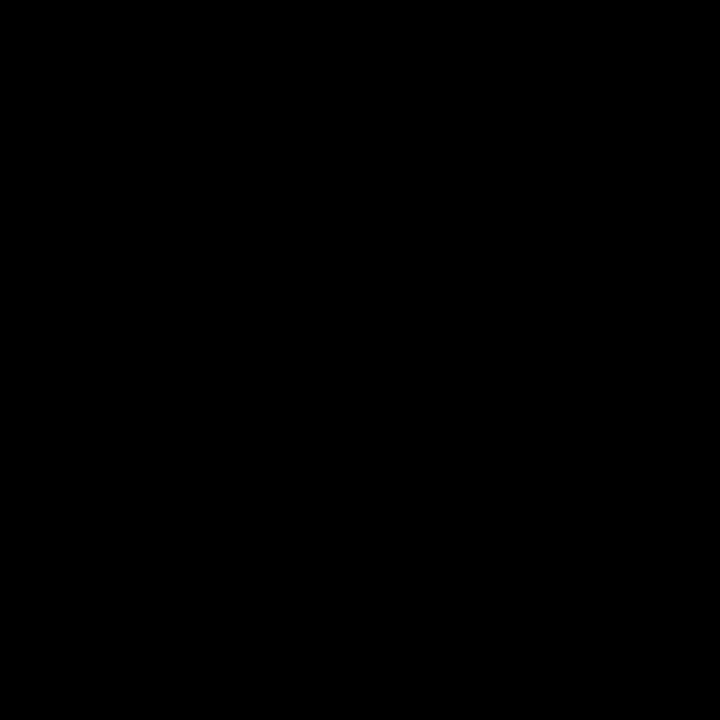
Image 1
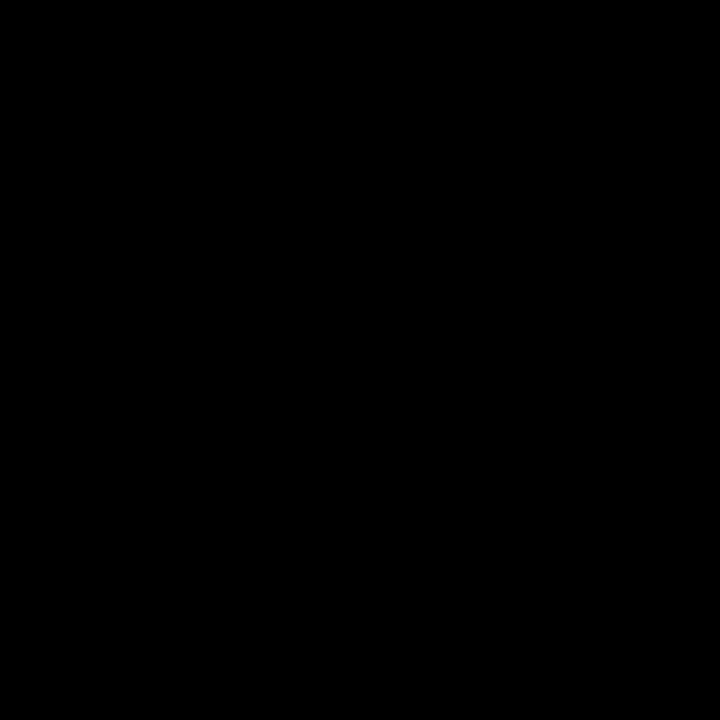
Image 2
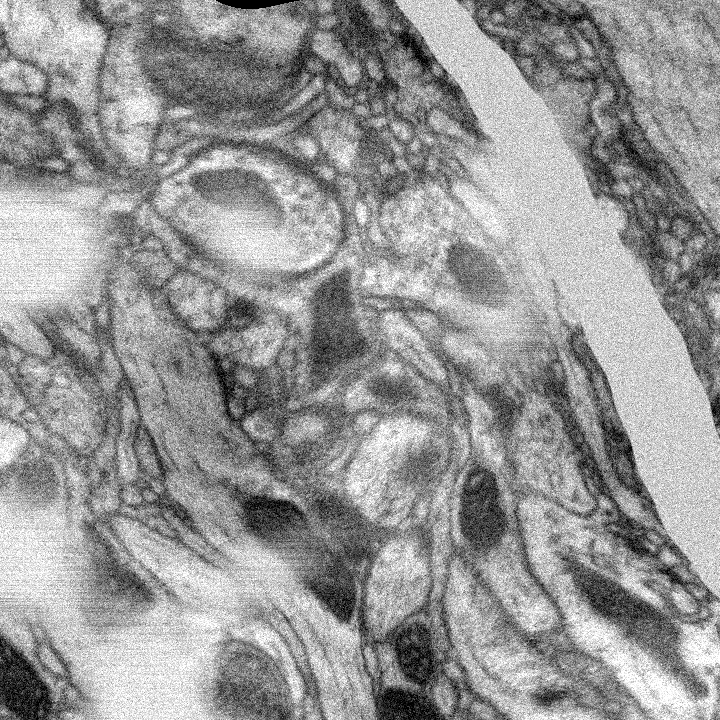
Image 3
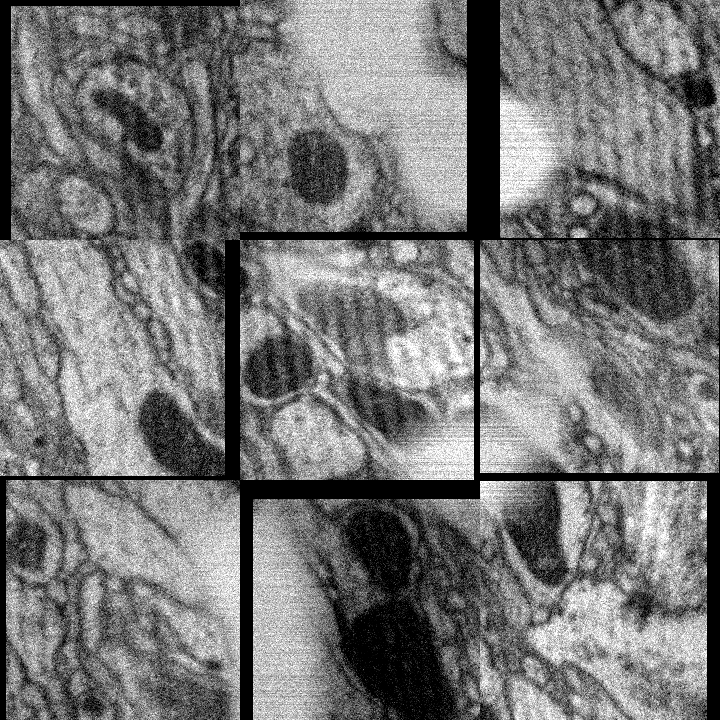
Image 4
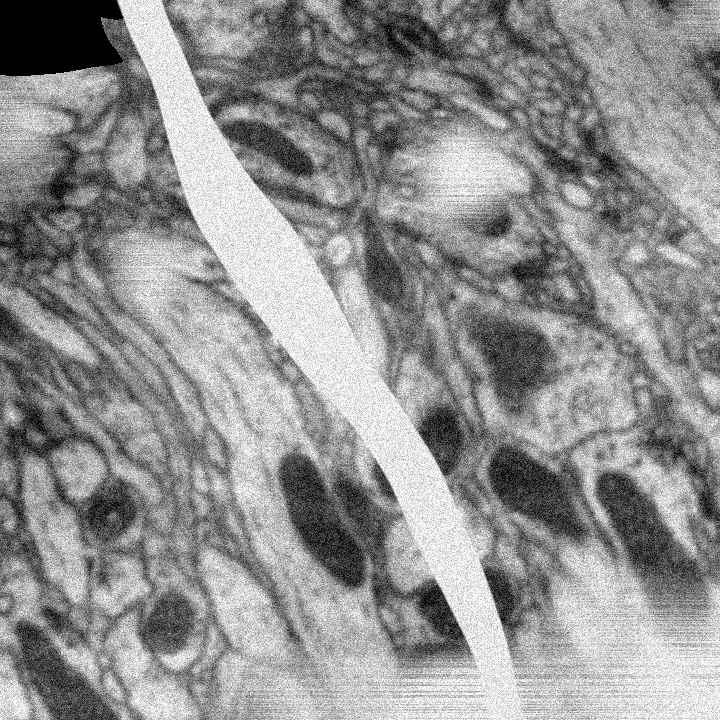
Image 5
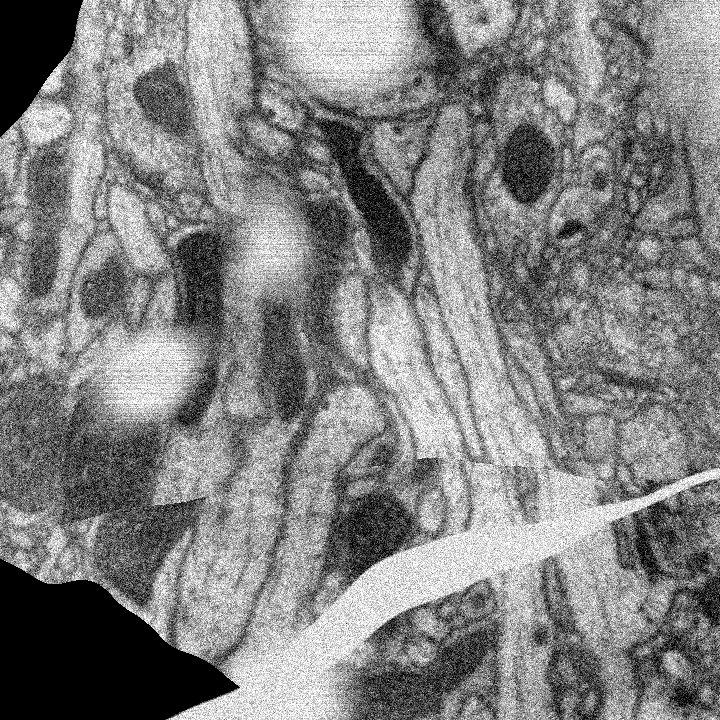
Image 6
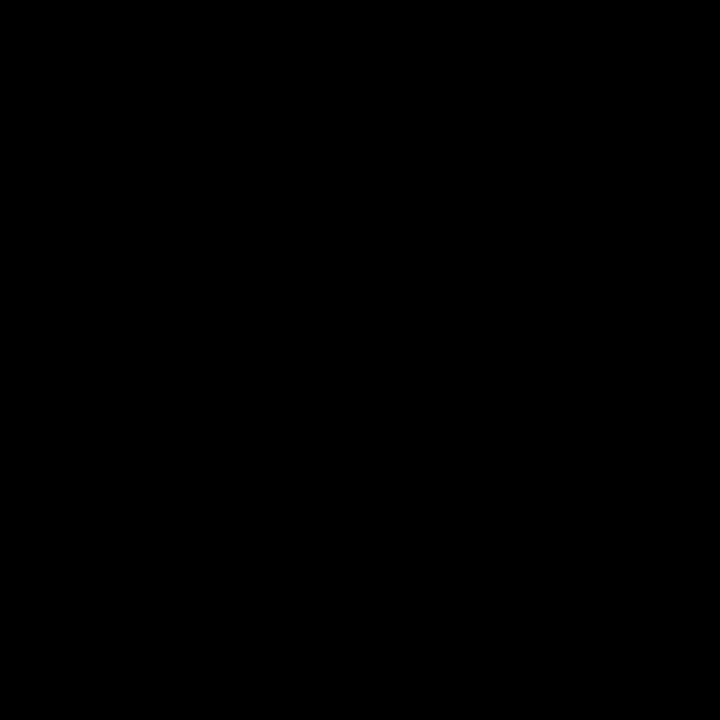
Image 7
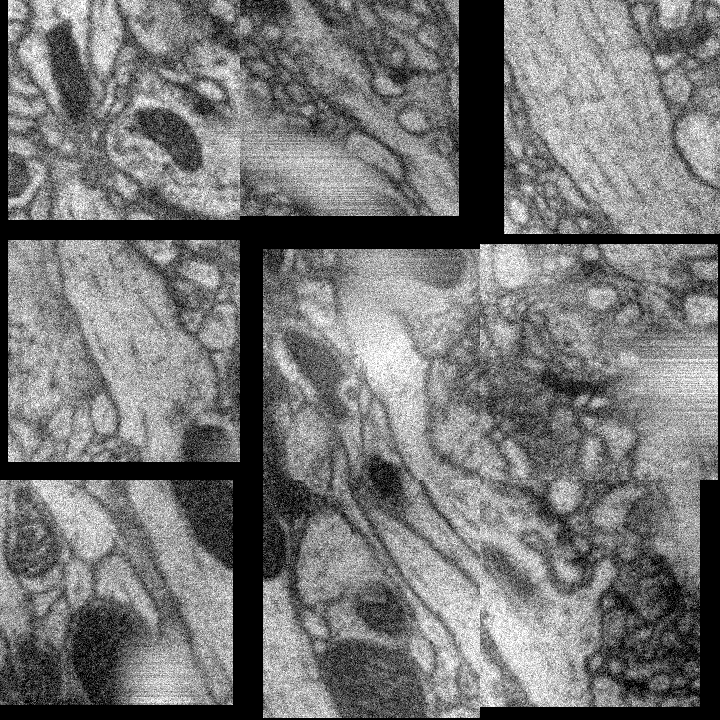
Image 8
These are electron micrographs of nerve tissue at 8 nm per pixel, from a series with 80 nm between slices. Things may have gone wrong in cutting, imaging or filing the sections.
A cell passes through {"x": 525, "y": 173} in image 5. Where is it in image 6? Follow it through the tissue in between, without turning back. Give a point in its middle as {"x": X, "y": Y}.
{"x": 556, "y": 94}

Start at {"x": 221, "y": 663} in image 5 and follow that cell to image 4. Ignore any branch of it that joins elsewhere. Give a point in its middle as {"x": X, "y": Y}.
{"x": 91, "y": 594}

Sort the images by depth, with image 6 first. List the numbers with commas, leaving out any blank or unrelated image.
6, 8, 3, 5, 4

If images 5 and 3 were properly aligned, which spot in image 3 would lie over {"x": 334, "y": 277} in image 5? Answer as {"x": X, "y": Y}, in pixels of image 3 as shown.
{"x": 245, "y": 373}

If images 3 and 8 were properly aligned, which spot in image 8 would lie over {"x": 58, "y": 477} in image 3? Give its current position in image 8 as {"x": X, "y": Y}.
{"x": 13, "y": 444}

